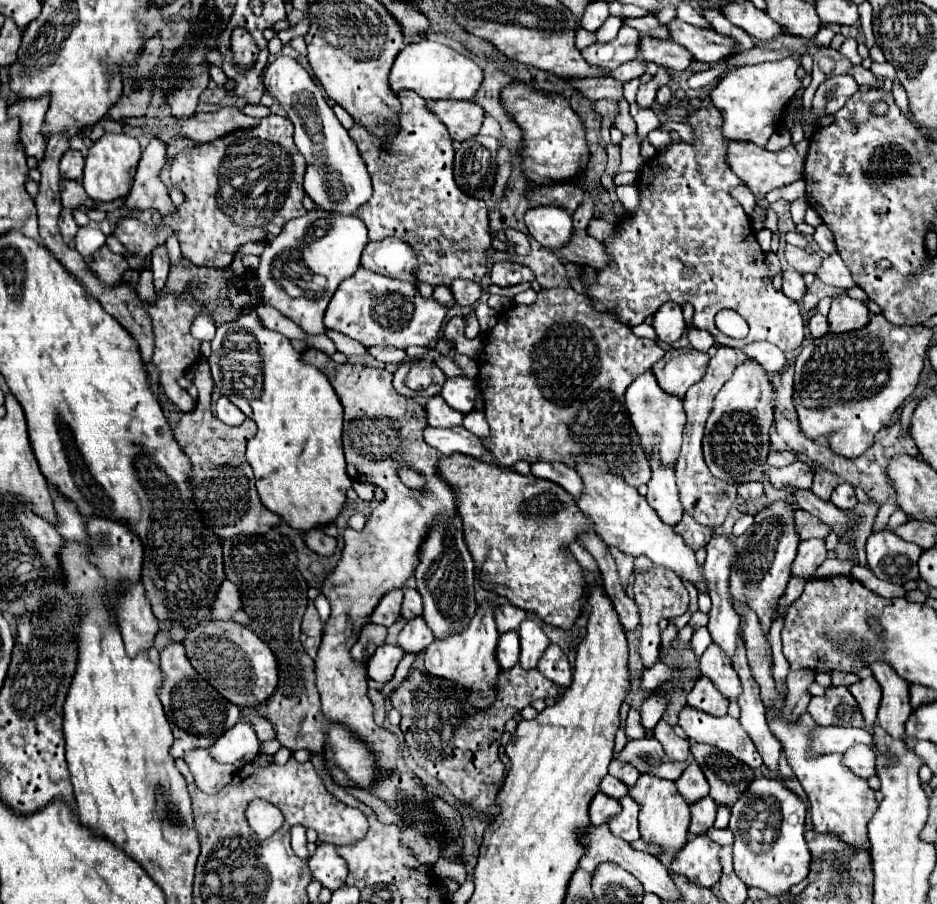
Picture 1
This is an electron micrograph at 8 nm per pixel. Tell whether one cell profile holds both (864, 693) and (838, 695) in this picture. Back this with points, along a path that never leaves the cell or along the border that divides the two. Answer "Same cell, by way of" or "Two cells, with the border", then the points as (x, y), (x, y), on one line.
Two cells, with the border (849, 687), (852, 696), (854, 696), (856, 702), (858, 703), (858, 706), (860, 707), (860, 712), (862, 713), (864, 722), (869, 726)

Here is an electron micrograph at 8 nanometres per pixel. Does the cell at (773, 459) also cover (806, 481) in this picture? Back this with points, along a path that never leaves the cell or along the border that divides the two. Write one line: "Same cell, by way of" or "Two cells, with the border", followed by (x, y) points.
Two cells, with the border (768, 466), (781, 468), (784, 466), (789, 466), (790, 464), (792, 464), (792, 462), (795, 462), (797, 460)

